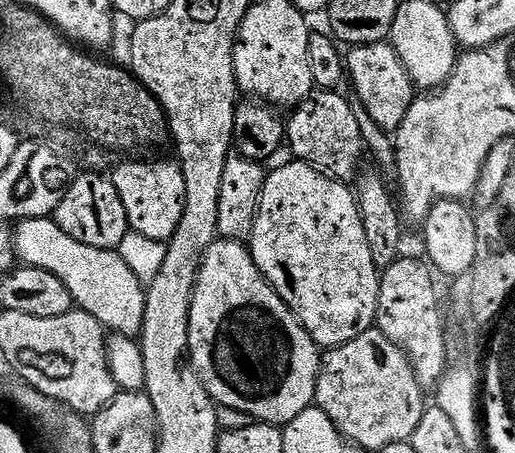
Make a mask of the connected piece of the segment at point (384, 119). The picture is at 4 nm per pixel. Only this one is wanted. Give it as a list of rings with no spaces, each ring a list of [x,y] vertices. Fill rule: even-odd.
[[[387,41],[376,44],[355,45],[345,55],[345,67],[354,86],[355,97],[362,102],[370,113],[370,118],[389,132],[394,132],[401,125],[416,97],[416,88],[396,49]]]

